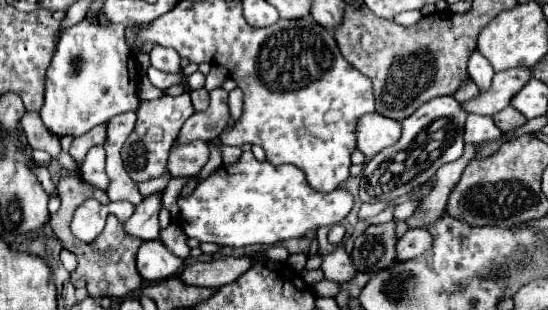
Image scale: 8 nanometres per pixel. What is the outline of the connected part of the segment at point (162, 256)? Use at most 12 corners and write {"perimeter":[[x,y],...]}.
{"perimeter":[[159,239],[143,241],[137,269],[149,283],[173,277],[185,261]]}

